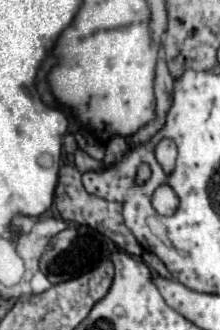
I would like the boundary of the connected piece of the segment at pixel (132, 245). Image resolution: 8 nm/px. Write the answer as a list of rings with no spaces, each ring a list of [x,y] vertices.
[[[63,166],[59,170],[59,184],[57,184],[57,190],[55,190],[55,206],[57,206],[57,210],[59,210],[59,214],[61,214],[63,220],[91,226],[97,232],[101,232],[103,236],[111,238],[121,250],[125,250],[129,254],[141,254],[139,242],[135,240],[135,236],[131,234],[131,230],[123,222],[123,216],[121,216],[123,204],[119,204],[119,202],[107,202],[103,198],[87,194],[85,188],[83,188],[83,184],[81,184],[81,172],[75,166]]]

